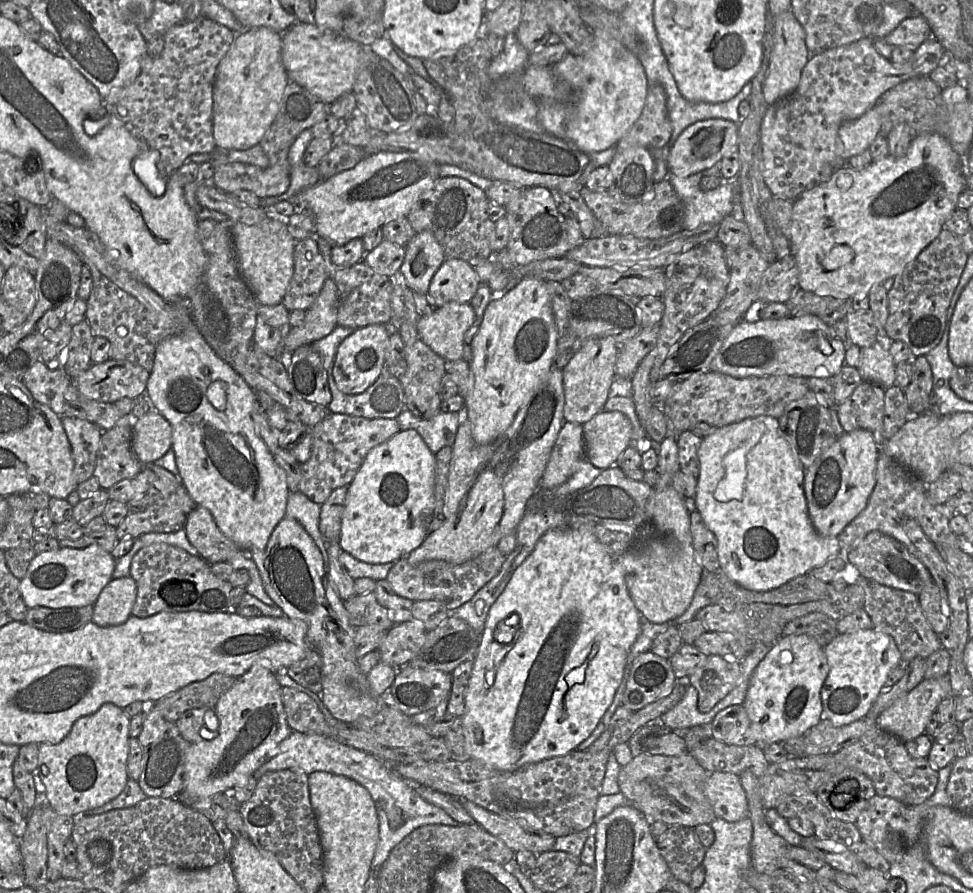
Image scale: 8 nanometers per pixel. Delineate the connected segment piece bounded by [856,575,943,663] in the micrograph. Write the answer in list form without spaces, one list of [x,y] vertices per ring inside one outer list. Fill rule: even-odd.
[[[861,575],[856,583],[864,588],[865,601],[863,608],[869,614],[874,628],[893,637],[901,653],[903,663],[908,663],[916,657],[927,659],[943,647],[938,635],[932,630],[925,618],[917,595],[879,584]]]

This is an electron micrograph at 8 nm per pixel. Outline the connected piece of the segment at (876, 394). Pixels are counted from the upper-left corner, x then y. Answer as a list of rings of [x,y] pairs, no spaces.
[[[862,381],[850,397],[835,407],[844,431],[868,430],[880,448],[886,441],[883,435],[884,399],[882,386]]]

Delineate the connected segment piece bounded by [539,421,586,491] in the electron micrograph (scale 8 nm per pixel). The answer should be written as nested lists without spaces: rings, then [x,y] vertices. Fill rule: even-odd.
[[[565,421],[540,479],[539,488],[552,491],[560,486],[576,472],[585,458],[583,426]]]

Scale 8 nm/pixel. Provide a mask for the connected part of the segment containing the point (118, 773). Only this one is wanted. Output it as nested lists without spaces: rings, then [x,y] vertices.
[[[107,702],[93,714],[76,720],[69,734],[58,744],[39,744],[38,768],[45,785],[46,804],[61,815],[74,816],[115,799],[125,788],[129,779],[127,760],[129,756],[130,718],[122,708]]]

